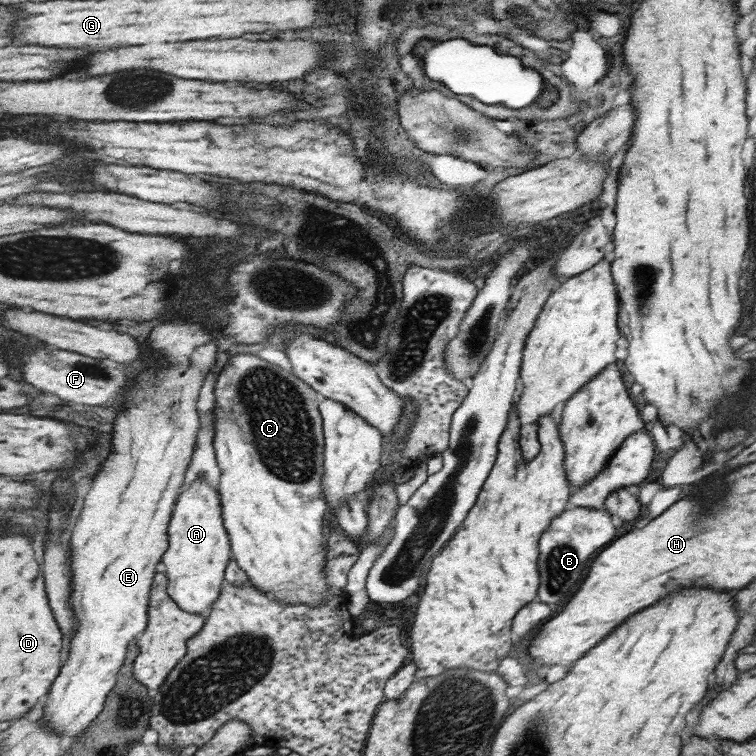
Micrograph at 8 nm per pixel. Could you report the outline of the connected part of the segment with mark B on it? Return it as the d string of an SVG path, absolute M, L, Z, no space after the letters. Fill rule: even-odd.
M577 507L565 510L543 532L539 542L539 550L542 551L539 561L539 570L542 573L542 586L539 596L547 604L567 604L565 600L571 600L581 584L586 580L591 565L595 558L605 550L617 537L617 528L611 522L611 514L606 510L593 510L592 507Z

